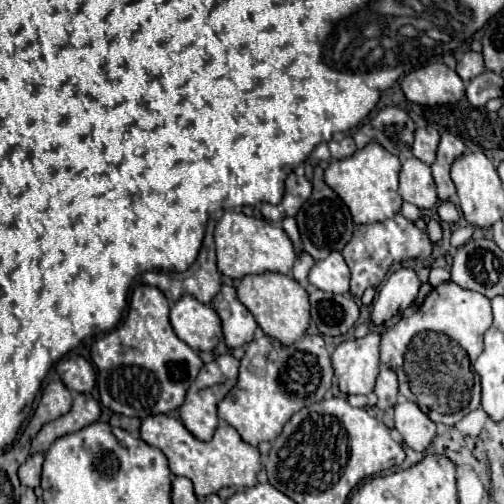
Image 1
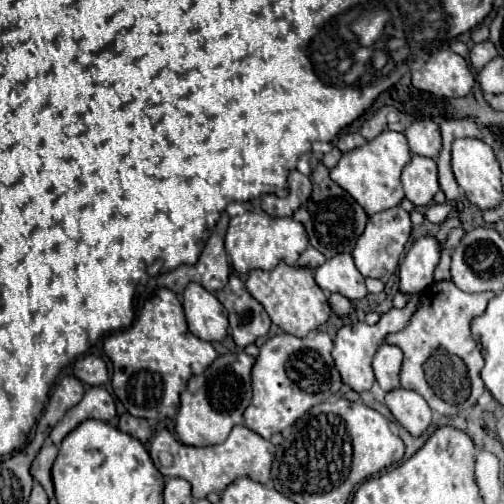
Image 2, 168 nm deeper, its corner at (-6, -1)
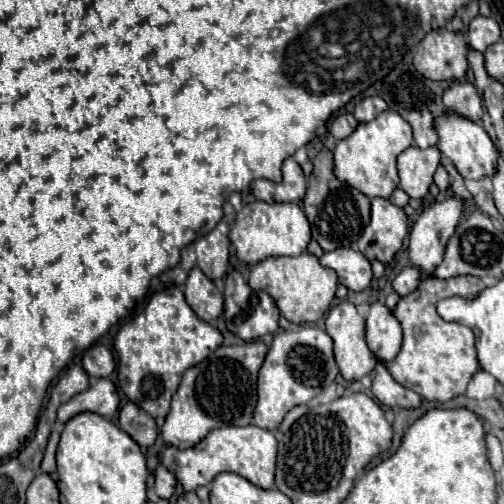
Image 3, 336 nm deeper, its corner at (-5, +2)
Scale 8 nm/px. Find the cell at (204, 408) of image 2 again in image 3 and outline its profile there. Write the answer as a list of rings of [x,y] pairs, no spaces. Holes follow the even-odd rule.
[[[262,340],[240,346],[220,346],[204,362],[188,368],[172,396],[172,408],[162,426],[164,442],[176,448],[190,448],[214,428],[248,426],[256,408],[258,368],[262,366],[266,350],[268,348]]]

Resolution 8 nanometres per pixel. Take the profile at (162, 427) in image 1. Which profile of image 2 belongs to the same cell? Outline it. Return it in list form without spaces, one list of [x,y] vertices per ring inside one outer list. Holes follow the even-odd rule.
[[[245,425],[233,427],[233,431],[223,443],[209,447],[187,447],[179,443],[169,431],[159,431],[149,443],[149,455],[163,477],[181,477],[189,481],[193,499],[203,499],[211,491],[221,493],[229,483],[233,483],[239,477],[251,477],[263,485],[269,483],[275,445]]]

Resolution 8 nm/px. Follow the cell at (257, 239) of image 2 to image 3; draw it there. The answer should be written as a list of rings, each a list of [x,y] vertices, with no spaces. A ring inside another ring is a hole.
[[[252,202],[246,204],[236,214],[236,222],[230,228],[230,242],[236,250],[238,260],[246,264],[258,264],[266,258],[278,256],[300,256],[306,252],[310,242],[310,224],[296,202],[290,204],[266,204],[266,202]]]

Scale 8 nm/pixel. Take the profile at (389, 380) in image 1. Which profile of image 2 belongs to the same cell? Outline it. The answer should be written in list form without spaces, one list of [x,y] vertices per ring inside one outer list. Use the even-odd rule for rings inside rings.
[[[383,343],[379,347],[379,351],[373,357],[373,371],[375,371],[375,379],[381,385],[383,391],[391,391],[395,387],[399,387],[399,371],[401,371],[401,363],[403,363],[403,351],[399,351],[399,347]]]

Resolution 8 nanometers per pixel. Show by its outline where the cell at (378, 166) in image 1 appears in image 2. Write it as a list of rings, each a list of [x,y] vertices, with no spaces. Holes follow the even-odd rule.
[[[383,131],[373,141],[347,151],[341,155],[339,163],[331,169],[331,179],[343,187],[369,215],[397,207],[403,199],[401,171],[411,161],[411,151],[407,139],[399,131]]]

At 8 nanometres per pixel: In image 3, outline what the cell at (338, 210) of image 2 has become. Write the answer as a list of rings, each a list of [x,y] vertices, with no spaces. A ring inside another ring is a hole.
[[[326,148],[314,158],[314,172],[304,196],[304,212],[312,226],[312,238],[322,246],[324,252],[354,246],[362,234],[362,228],[366,228],[370,222],[370,198],[336,180],[332,174],[332,152]]]

